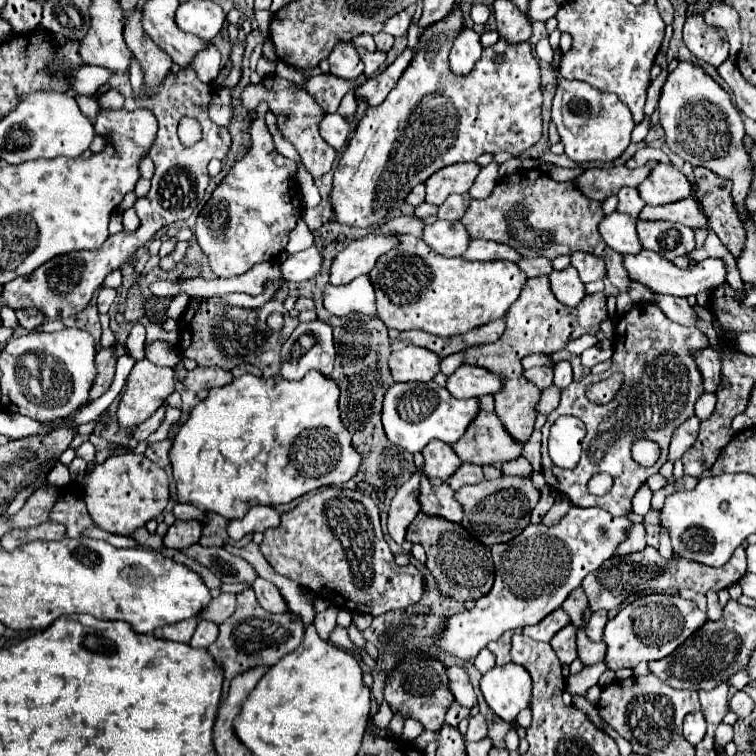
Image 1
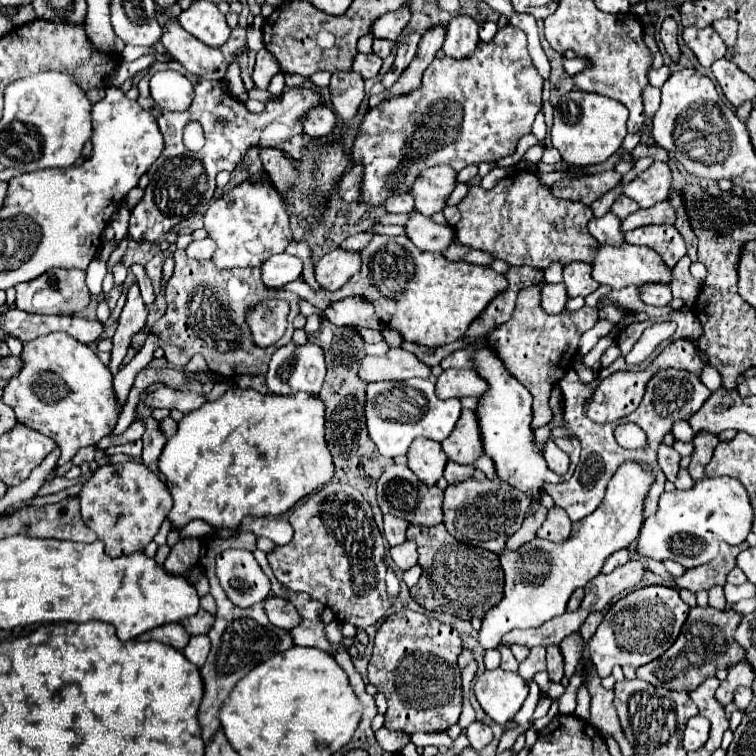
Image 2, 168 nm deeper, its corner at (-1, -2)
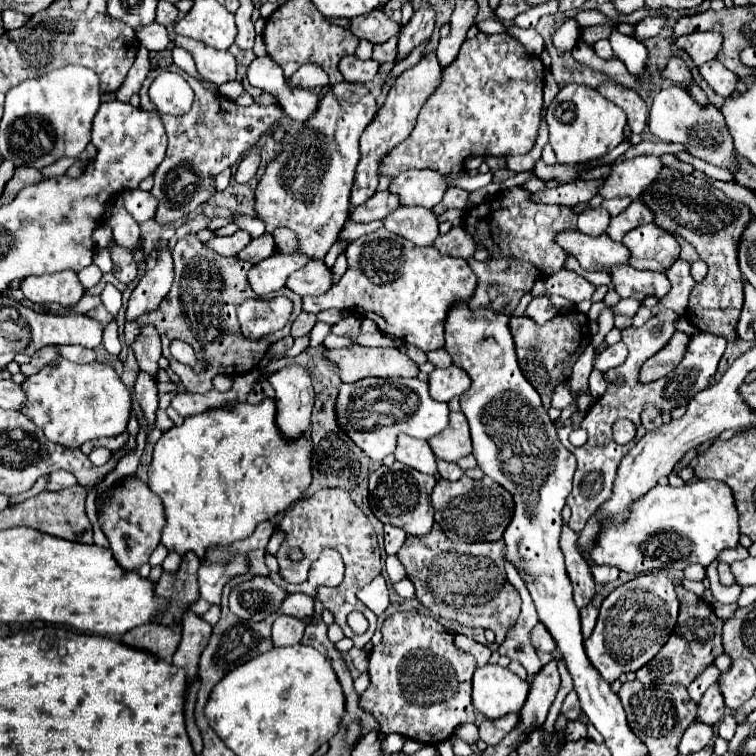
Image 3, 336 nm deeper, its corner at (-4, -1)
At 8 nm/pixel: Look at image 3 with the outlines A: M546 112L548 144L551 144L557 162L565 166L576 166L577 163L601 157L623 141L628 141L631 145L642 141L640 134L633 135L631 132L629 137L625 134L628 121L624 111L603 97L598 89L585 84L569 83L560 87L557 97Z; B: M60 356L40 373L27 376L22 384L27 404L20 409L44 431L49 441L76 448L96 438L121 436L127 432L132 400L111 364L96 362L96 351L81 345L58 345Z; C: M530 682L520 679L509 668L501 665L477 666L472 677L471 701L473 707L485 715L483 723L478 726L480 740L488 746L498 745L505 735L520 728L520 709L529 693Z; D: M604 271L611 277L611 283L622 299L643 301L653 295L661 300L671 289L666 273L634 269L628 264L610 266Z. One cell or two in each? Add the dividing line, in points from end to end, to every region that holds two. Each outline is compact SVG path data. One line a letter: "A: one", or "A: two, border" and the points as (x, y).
A: one
B: two, border (60, 356), (79, 364), (95, 362)
C: two, border (519, 712), (508, 712), (503, 716), (488, 719)
D: one

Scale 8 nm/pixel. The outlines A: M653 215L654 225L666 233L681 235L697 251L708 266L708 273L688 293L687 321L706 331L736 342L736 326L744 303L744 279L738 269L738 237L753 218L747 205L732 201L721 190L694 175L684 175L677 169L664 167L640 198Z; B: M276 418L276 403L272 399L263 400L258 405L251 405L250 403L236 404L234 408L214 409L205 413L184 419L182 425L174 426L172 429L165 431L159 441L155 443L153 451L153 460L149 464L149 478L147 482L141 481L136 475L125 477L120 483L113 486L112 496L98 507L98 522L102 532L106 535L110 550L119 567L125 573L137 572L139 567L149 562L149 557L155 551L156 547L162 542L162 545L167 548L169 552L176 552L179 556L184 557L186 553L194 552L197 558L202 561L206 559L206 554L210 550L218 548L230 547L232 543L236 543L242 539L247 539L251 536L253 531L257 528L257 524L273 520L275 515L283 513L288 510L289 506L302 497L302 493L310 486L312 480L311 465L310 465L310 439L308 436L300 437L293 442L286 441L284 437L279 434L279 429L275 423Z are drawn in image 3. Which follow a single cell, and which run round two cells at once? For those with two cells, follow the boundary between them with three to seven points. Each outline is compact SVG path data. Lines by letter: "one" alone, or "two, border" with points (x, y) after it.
A: one
B: two, border (146, 482), (159, 499), (163, 510), (165, 521), (160, 533), (160, 541)

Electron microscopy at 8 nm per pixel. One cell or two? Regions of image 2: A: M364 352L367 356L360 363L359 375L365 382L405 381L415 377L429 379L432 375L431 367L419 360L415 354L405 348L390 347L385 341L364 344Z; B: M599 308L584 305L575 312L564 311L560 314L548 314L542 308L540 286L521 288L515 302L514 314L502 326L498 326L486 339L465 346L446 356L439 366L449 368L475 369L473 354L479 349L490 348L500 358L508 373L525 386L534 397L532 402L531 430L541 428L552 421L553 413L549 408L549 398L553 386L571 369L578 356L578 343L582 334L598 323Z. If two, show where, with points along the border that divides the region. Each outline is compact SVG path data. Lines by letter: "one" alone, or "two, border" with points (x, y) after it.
A: two, border (391, 347), (383, 355), (369, 354), (367, 356)
B: one

